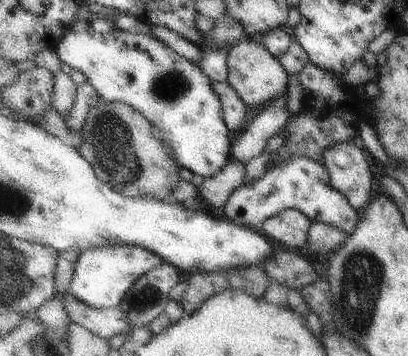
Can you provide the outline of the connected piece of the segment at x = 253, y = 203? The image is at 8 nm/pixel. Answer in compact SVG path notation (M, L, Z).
M294 155L290 161L282 161L282 163L274 165L272 169L267 168L265 176L258 179L254 184L242 184L242 187L240 187L238 191L234 191L234 195L230 197L228 207L226 207L226 211L222 213L222 215L237 224L254 227L258 231L263 232L264 225L266 225L272 217L280 215L280 213L290 208L300 209L300 211L306 213L314 222L336 225L338 229L344 229L346 233L350 233L350 236L356 233L358 224L361 223L362 218L362 211L356 209L349 198L346 197L341 190L334 187L333 177L327 165L311 157L296 157L296 155Z

